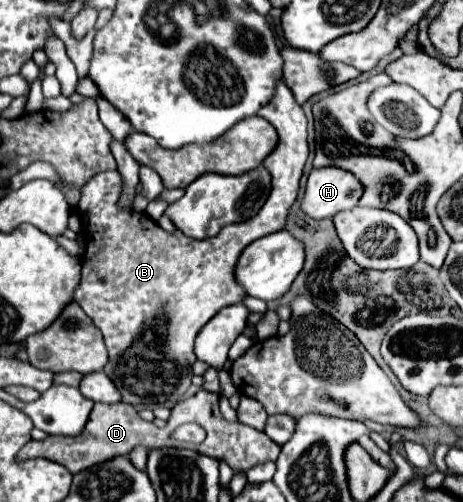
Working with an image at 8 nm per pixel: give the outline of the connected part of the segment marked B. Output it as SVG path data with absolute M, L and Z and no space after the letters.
M278 81L270 105L262 107L258 115L278 131L276 147L264 159L264 167L272 175L272 193L254 219L226 225L216 237L196 241L182 231L170 235L146 213L118 209L122 187L118 171L98 173L82 187L78 213L86 235L86 251L74 299L102 331L108 347L104 373L118 387L122 401L130 405L168 401L174 397L176 387L184 387L184 391L190 387L196 333L220 309L246 297L244 289L234 281L234 265L240 251L248 243L284 227L308 159L306 115L284 81Z

